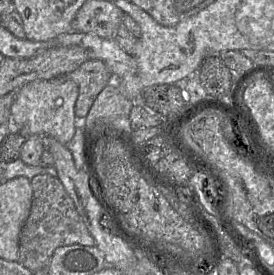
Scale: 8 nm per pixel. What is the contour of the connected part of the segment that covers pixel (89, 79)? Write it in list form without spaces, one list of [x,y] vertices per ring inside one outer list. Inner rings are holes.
[[[88,59],[62,77],[70,79],[78,85],[75,116],[79,122],[86,118],[100,91],[114,80],[105,63],[98,59]]]

